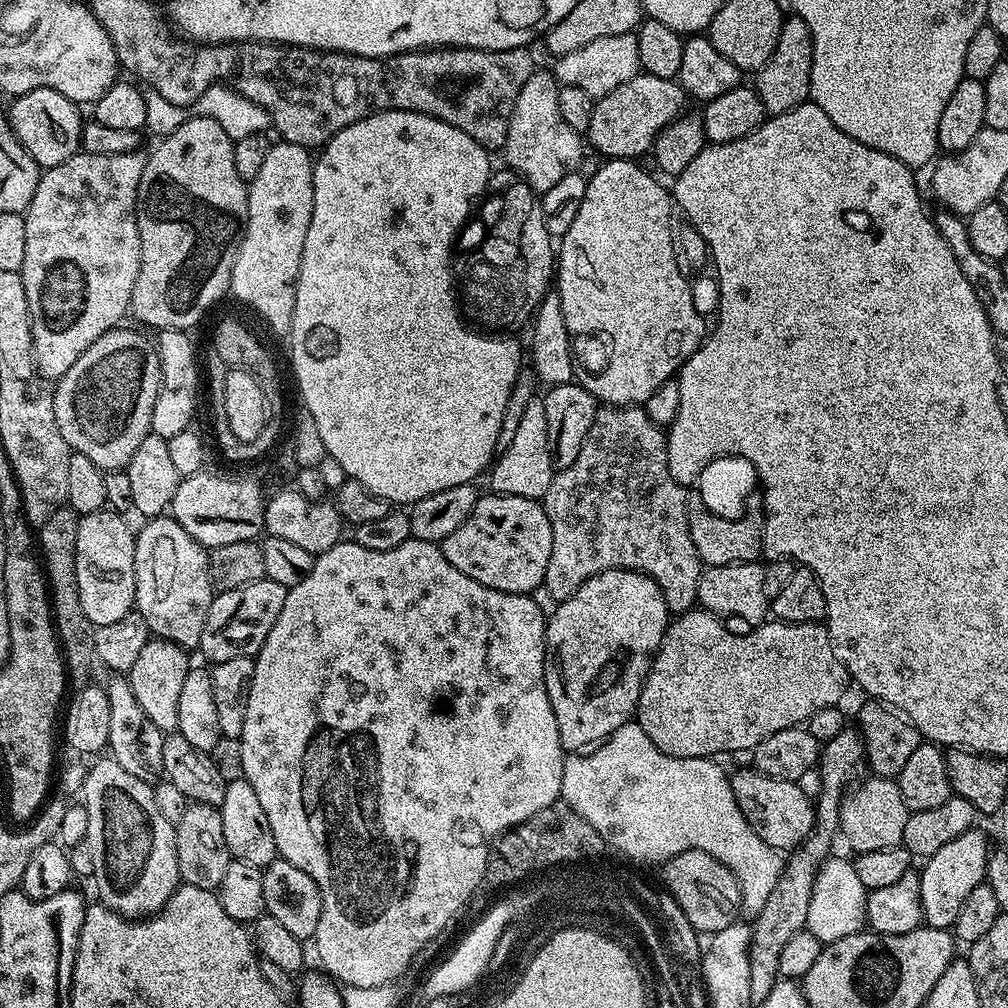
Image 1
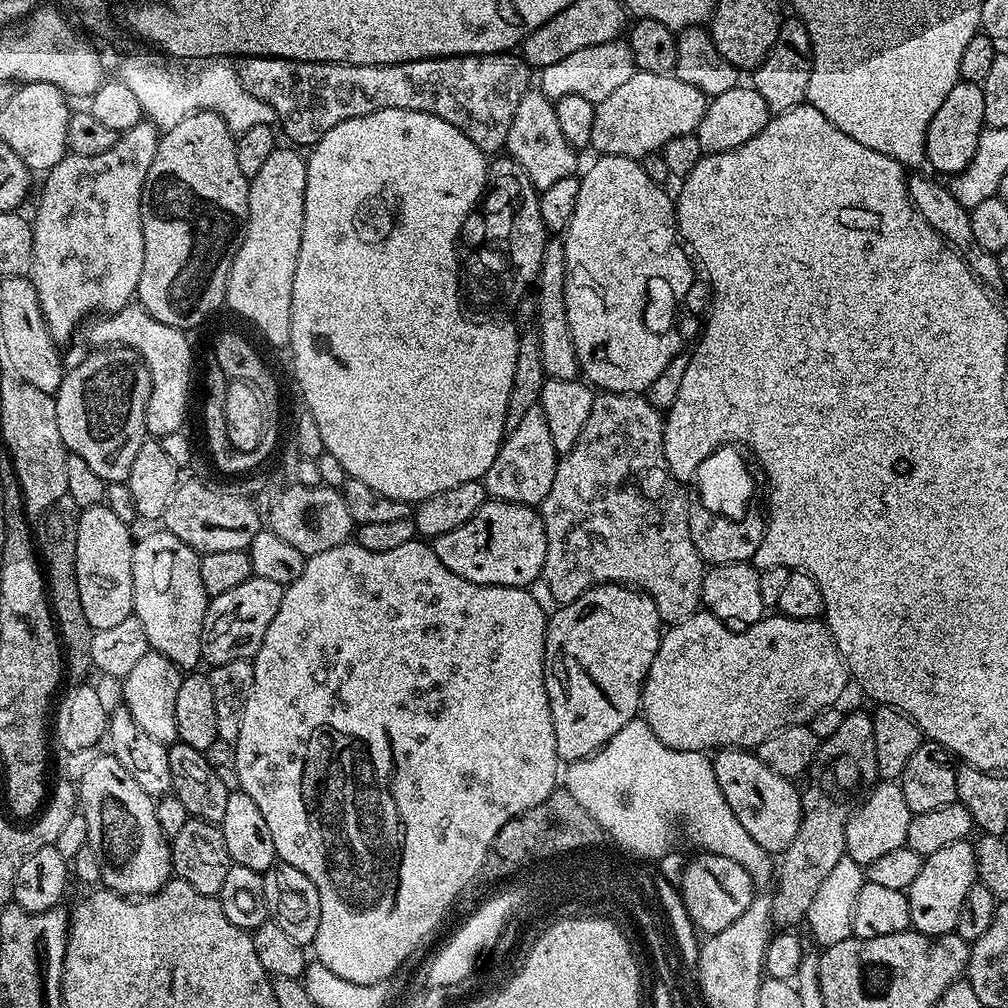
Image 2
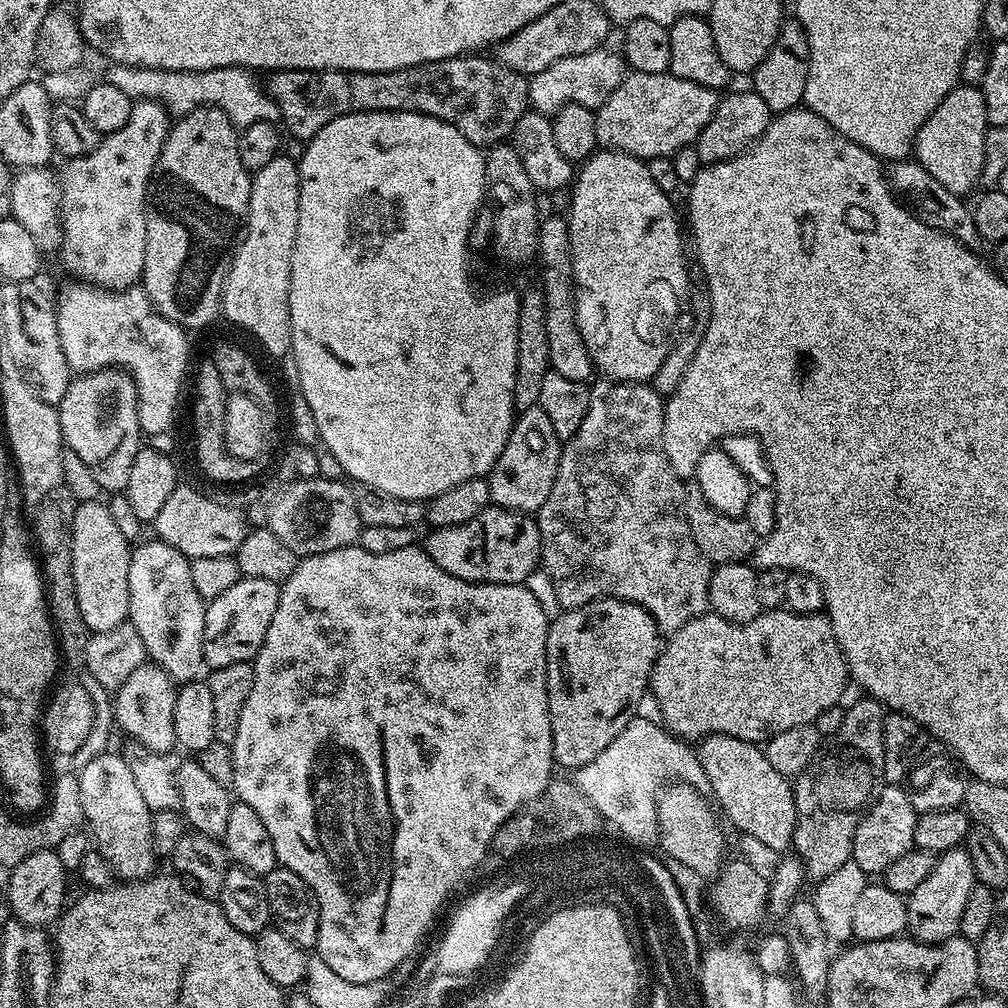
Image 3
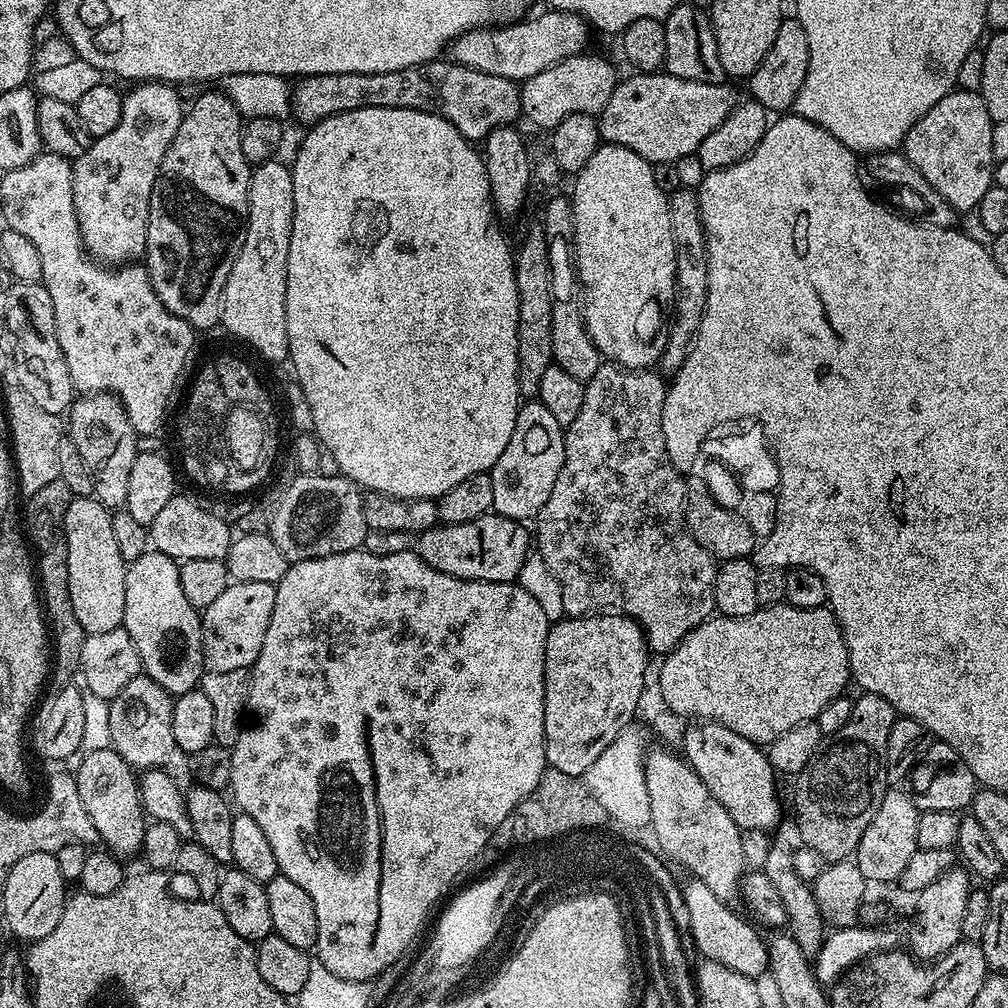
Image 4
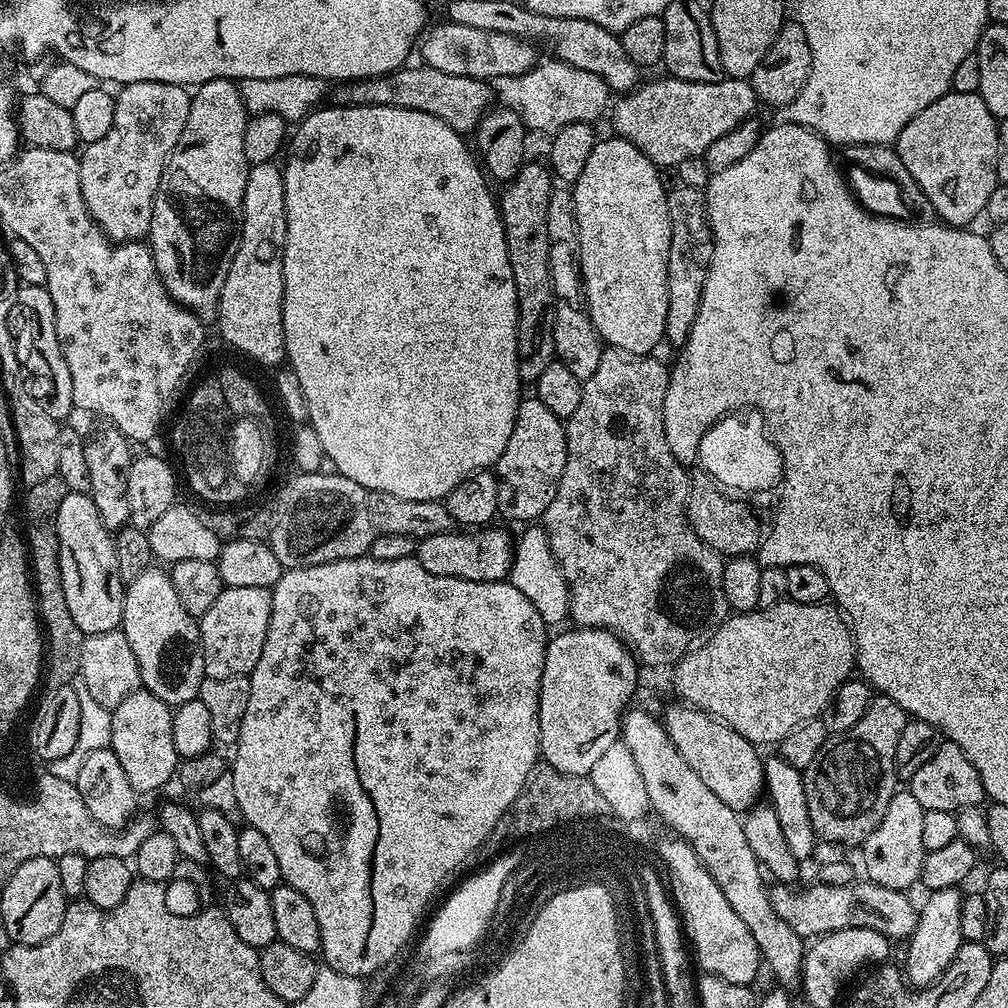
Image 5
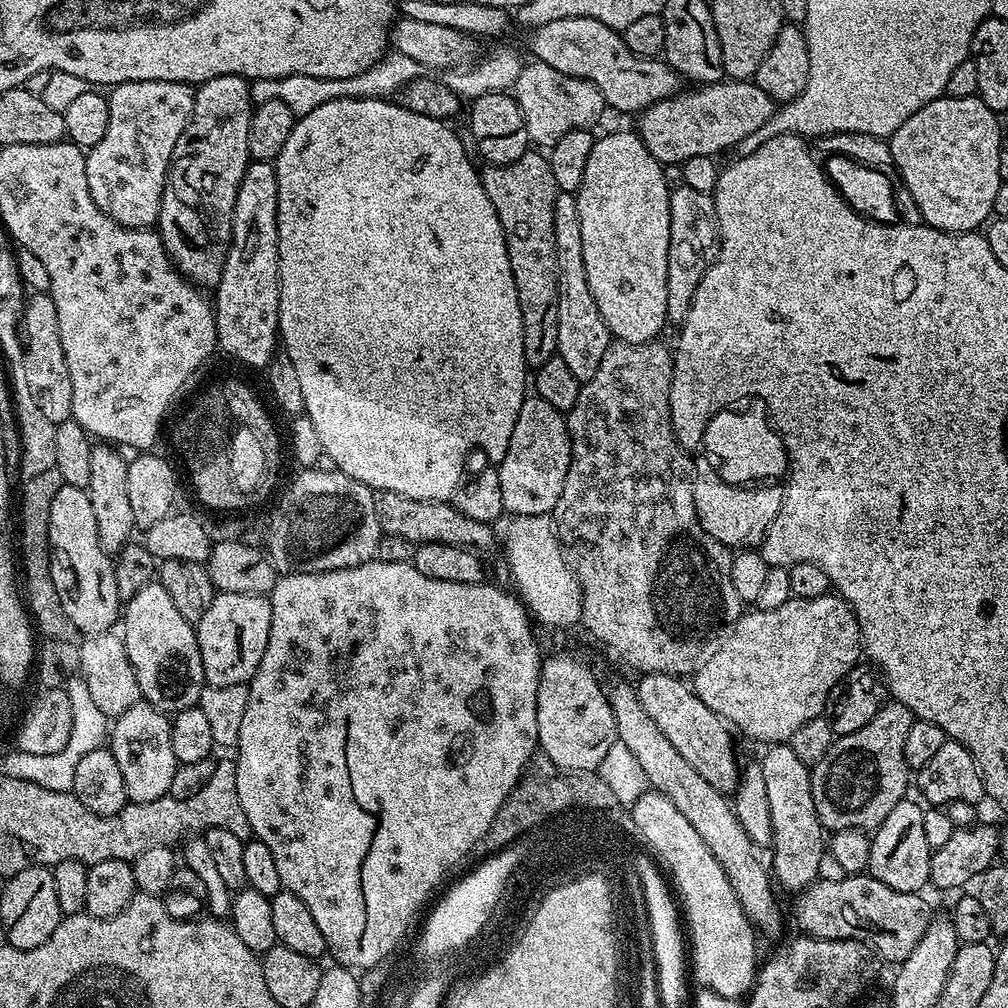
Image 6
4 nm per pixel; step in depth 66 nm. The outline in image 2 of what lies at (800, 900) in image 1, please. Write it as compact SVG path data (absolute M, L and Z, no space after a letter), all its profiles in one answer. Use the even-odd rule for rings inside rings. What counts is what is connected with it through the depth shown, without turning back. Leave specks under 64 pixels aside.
M866 711L864 712L848 712L844 717L842 726L838 726L838 730L834 730L834 734L830 734L830 738L819 741L816 749L816 755L812 758L812 763L808 765L806 773L806 781L808 785L803 785L802 795L800 801L802 802L802 822L798 826L798 834L794 834L794 842L790 842L790 846L782 853L778 860L778 877L775 881L776 892L771 895L772 897L772 918L777 925L780 926L796 926L796 924L807 917L810 906L814 902L814 894L818 894L818 886L822 886L822 882L826 882L826 874L830 874L830 870L834 870L834 866L838 866L840 860L845 859L846 856L846 826L848 820L852 817L853 812L859 808L860 803L872 793L872 789L876 787L878 783L878 777L880 771L878 770L878 758L876 757L876 750L874 748L874 722L871 715Z

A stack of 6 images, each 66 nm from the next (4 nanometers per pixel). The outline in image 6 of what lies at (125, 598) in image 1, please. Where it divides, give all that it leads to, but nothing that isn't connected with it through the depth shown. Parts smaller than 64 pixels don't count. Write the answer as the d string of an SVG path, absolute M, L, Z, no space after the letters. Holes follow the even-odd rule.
M65 483L58 494L54 494L54 502L50 502L48 551L50 578L54 578L54 590L58 590L62 610L66 610L70 622L74 622L84 636L109 631L121 615L122 601L114 583L114 560L98 538L94 506L90 506L85 489Z

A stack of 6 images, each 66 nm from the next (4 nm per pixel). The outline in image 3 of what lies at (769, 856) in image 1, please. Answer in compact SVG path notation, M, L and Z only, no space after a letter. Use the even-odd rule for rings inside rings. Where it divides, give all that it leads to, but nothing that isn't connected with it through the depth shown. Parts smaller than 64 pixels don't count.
M637 714L622 730L622 734L618 734L618 738L614 738L614 742L610 742L610 746L606 746L606 750L602 750L598 758L594 758L594 762L586 762L586 766L575 769L574 782L578 790L582 790L582 794L586 794L588 801L596 807L601 818L624 840L643 846L642 844L648 844L651 840L653 843L658 836L656 798L661 785L665 782L679 782L689 784L692 788L703 789L708 779L702 770L699 751L689 741L672 735L663 723L656 721L655 724L654 721L647 720L644 714Z

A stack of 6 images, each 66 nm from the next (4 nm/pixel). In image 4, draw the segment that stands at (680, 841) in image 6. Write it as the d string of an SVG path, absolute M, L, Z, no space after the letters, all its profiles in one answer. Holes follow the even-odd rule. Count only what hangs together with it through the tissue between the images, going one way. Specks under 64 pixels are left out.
M692 878L683 885L686 910L690 914L690 931L694 934L696 951L704 960L713 960L738 974L760 978L769 971L768 946L765 937L759 936L742 917L735 907L726 905L710 886Z

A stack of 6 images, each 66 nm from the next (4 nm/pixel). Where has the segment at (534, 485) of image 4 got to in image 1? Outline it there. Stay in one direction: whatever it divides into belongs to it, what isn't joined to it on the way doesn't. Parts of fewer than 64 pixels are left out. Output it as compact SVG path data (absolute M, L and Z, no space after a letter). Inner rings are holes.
M534 398L528 403L526 410L522 410L522 418L518 418L518 431L514 433L510 446L506 446L506 450L499 453L498 459L491 465L491 472L493 493L531 500L540 500L546 494L554 469L550 454L550 438L546 430L546 406L543 399Z

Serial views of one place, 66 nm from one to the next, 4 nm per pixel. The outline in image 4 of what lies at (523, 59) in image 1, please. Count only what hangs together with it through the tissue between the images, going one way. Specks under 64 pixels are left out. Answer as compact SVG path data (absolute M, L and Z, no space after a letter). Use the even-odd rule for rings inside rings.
M447 58L428 60L425 64L415 64L406 70L386 74L322 74L305 76L292 89L292 112L304 126L317 124L319 120L330 118L339 112L349 112L359 108L405 108L429 112L442 117L454 126L470 142L483 141L493 128L503 128L513 123L515 116L521 115L520 90L515 80L498 78L498 74L482 74L461 64L454 64Z

